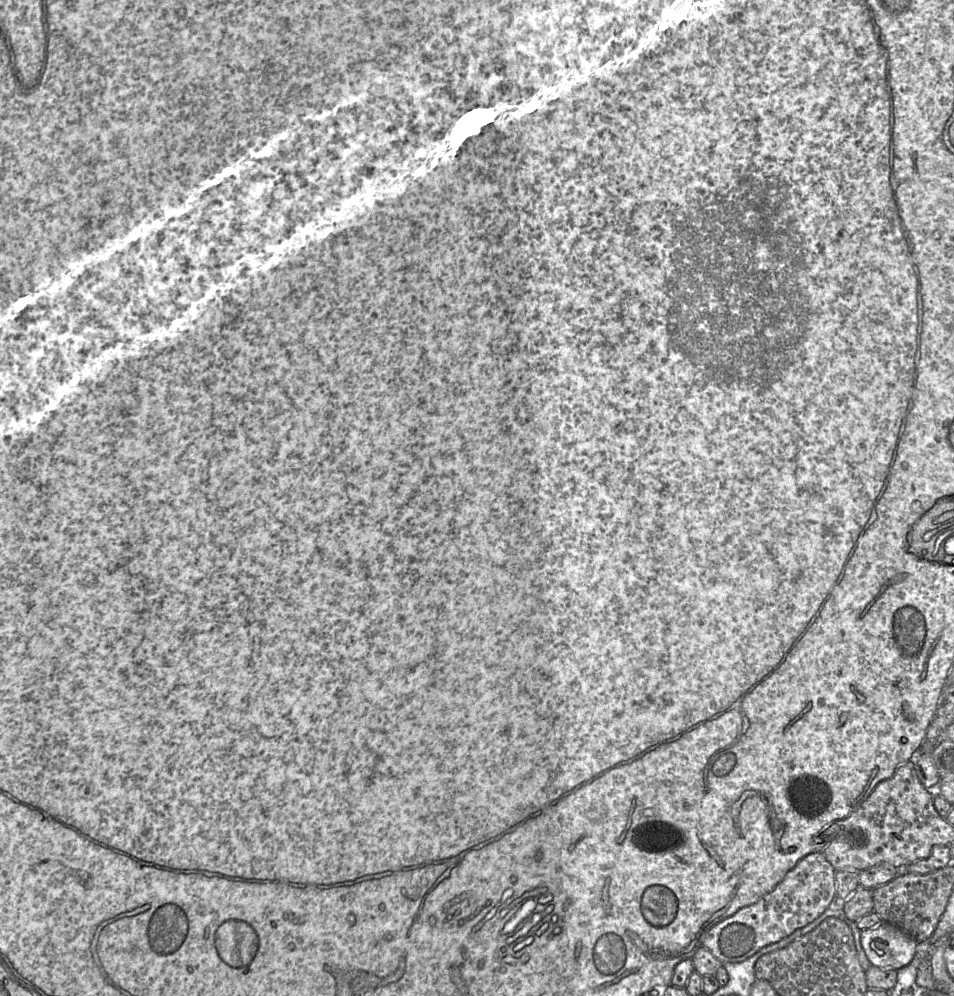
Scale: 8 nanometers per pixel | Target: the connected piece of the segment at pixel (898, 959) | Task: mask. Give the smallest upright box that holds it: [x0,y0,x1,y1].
[860,922,918,970]

